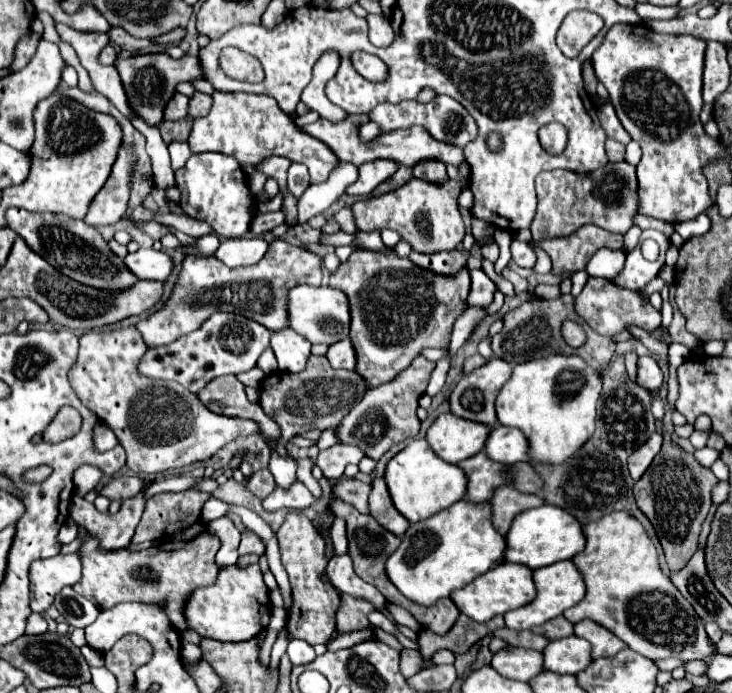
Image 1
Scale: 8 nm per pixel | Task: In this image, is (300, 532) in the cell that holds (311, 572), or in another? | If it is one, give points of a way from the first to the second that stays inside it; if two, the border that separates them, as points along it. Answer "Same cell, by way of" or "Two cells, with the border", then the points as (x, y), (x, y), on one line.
Same cell, by way of (308, 551)

